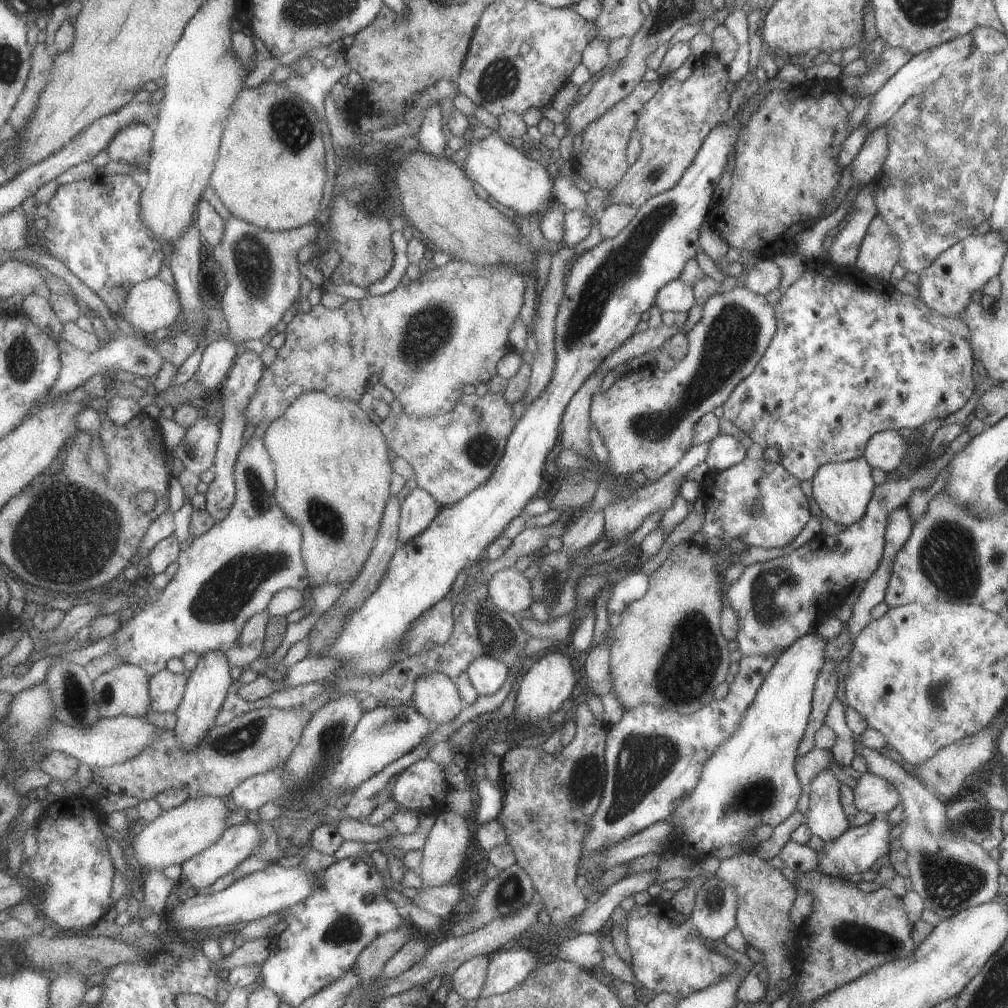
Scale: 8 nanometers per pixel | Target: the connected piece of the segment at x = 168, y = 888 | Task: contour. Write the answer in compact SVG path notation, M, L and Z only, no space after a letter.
M160 869L149 871L150 876L144 881L145 907L149 909L151 914L158 914L160 917L166 912L166 904L168 898L174 890L176 880L172 880L164 874Z

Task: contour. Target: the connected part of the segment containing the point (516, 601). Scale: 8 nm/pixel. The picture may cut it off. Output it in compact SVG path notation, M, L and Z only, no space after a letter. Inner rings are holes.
M515 567L499 570L489 585L497 605L517 616L531 609L536 602L532 580Z

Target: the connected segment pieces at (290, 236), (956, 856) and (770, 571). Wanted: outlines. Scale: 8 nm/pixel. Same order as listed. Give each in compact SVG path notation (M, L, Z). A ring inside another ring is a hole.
M231 214L227 219L225 237L222 244L214 248L218 260L230 278L230 288L224 290L222 308L230 326L229 338L241 346L248 340L262 339L268 333L275 333L275 328L284 320L286 312L296 304L302 294L302 280L305 278L298 254L304 246L318 242L320 227L316 222L308 223L289 231L271 231L238 215Z
M855 735L855 751L858 756L864 758L864 762L867 764L867 772L890 781L900 793L904 819L906 819L906 826L902 829L900 838L908 853L907 863L912 886L914 886L914 891L921 896L925 906L932 909L941 920L944 920L956 916L963 910L977 907L995 899L999 895L999 882L997 880L1001 875L1001 870L999 864L990 858L989 852L986 852L979 844L954 833L946 825L945 805L934 795L933 790L922 785L902 765L890 757L888 758L888 756L883 756L879 750L865 747L862 743L856 741L856 738L858 736Z
M908 476L878 485L865 515L836 536L821 532L790 554L745 567L738 581L724 586L724 599L738 615L738 641L742 657L779 656L795 640L807 635L819 621L835 612L852 592L858 580L867 581L879 567L885 549L888 513L908 502L914 478Z

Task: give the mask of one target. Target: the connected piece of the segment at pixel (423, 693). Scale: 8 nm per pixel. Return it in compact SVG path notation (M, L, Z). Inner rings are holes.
M444 673L424 675L417 684L413 703L436 727L449 724L467 705L457 682Z

